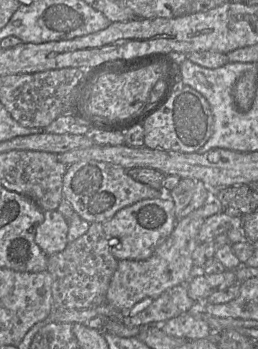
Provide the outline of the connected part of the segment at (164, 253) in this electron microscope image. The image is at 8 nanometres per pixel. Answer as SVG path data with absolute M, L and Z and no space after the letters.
M192 212L177 220L170 236L162 242L146 260L120 260L114 272L107 293L106 303L121 312L128 312L143 299L156 299L163 292L190 280L190 272L194 266L192 255L199 245L197 236L204 218Z

